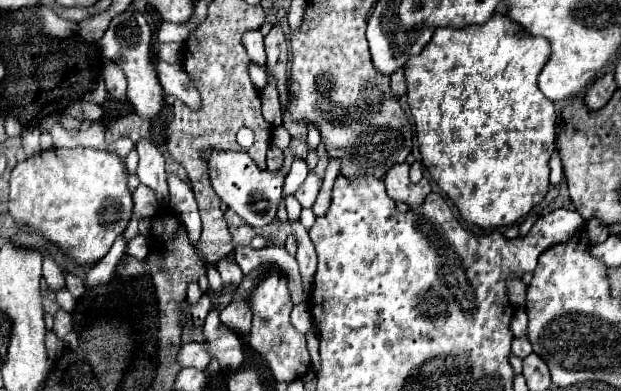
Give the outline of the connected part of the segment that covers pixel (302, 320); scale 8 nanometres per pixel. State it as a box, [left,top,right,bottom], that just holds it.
[291,302,311,332]

